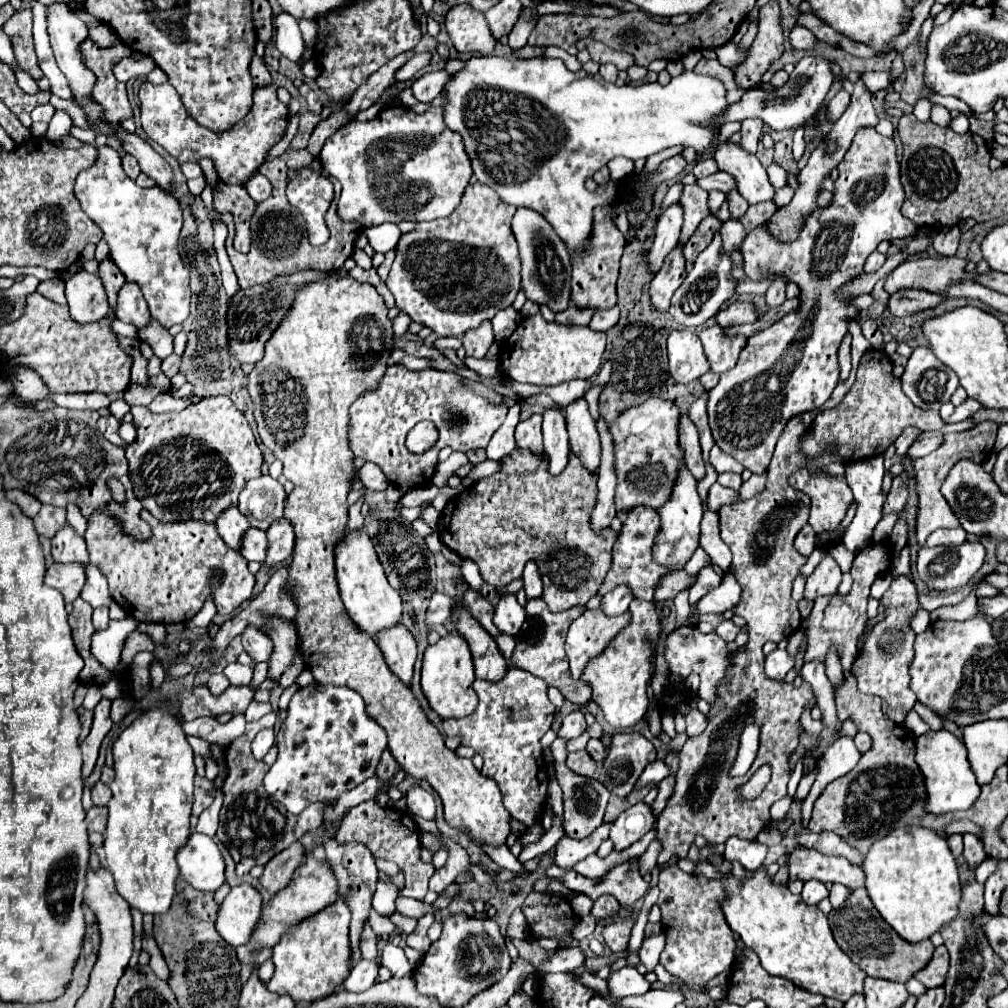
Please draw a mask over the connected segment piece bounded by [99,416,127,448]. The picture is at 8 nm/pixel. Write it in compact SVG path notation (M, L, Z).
M105 416L105 418L99 418L99 432L115 446L119 448L125 448L127 442L123 442L117 434L117 428L119 428L119 420L115 416Z

